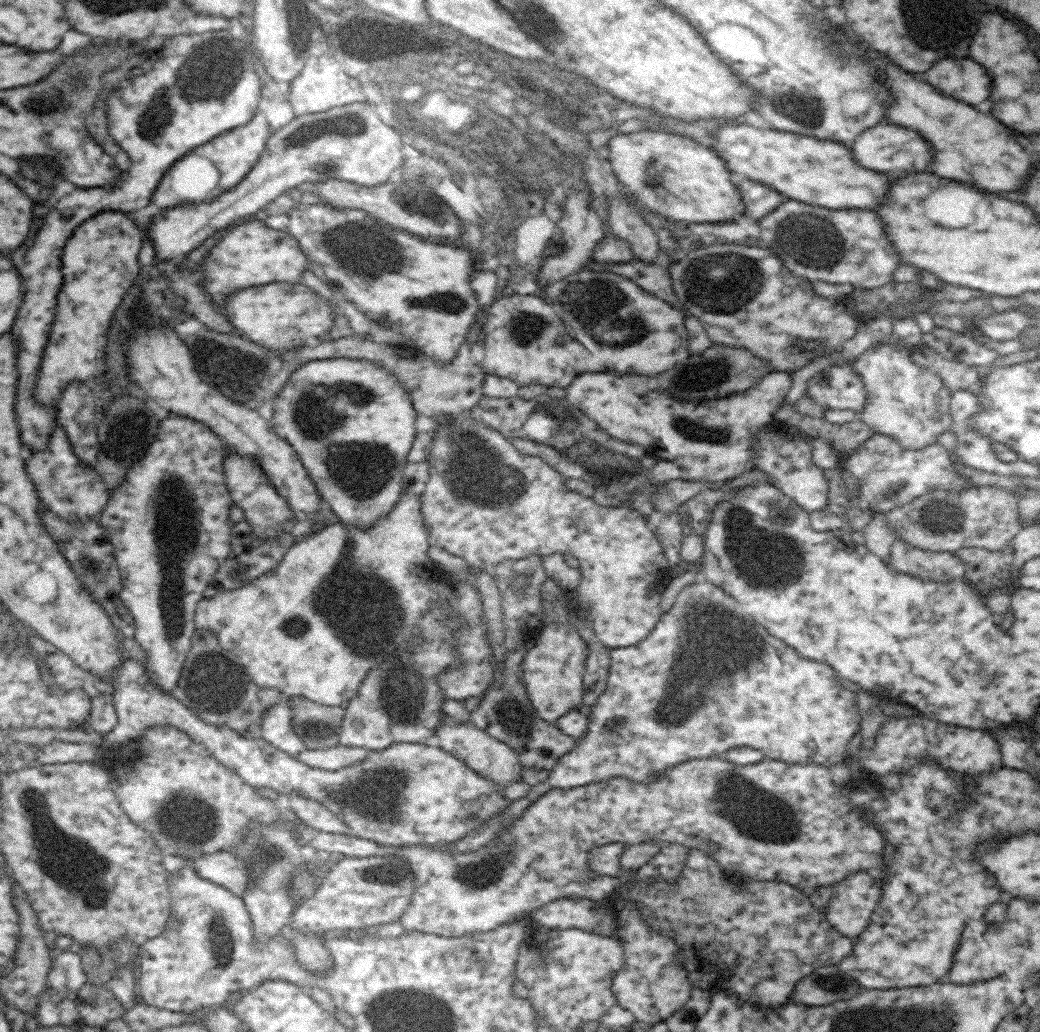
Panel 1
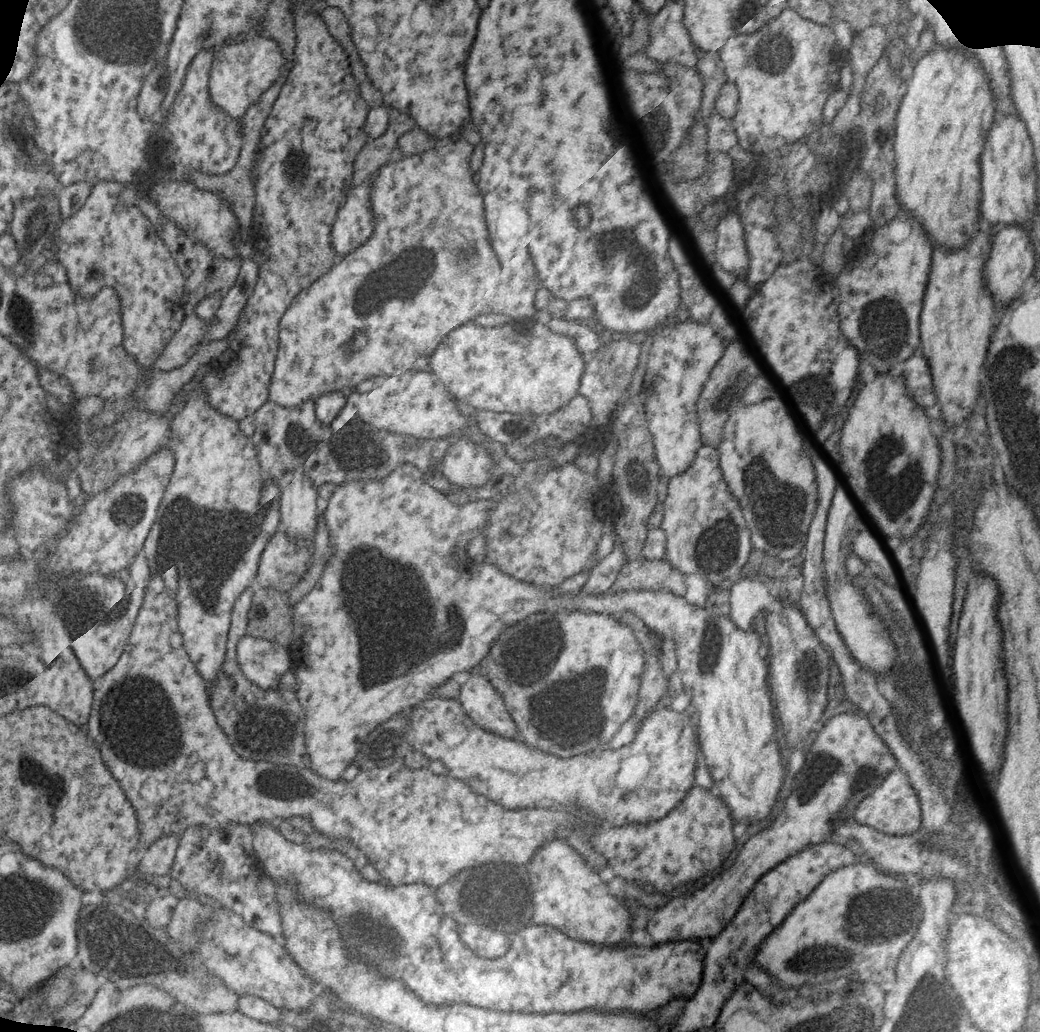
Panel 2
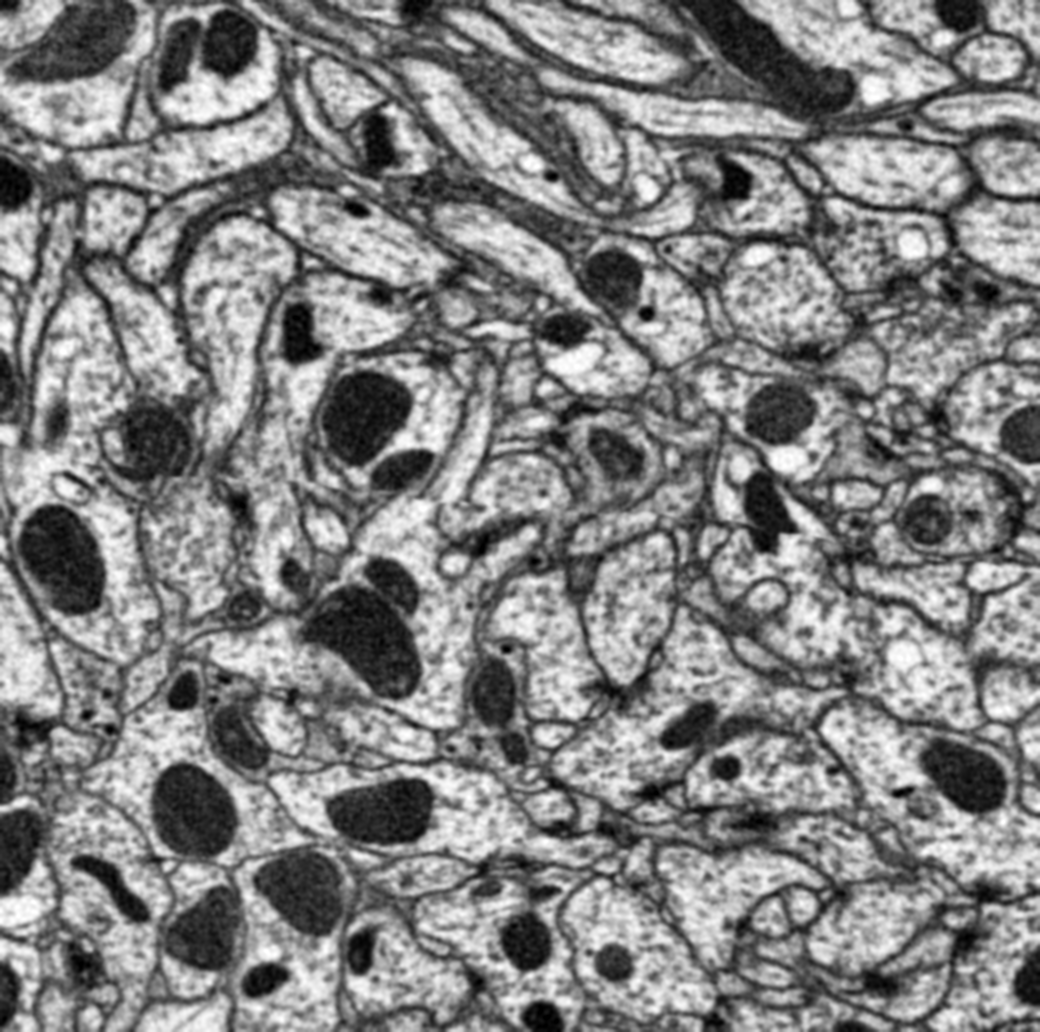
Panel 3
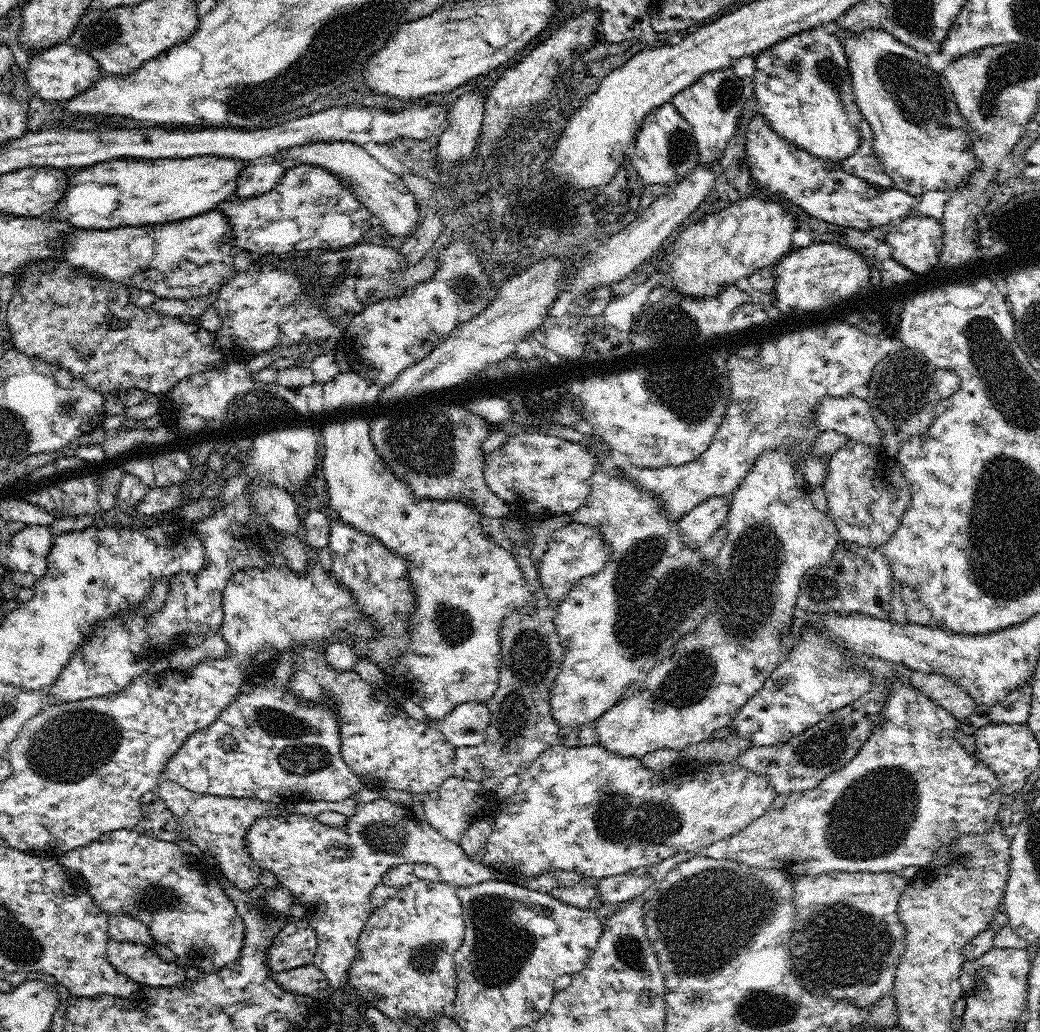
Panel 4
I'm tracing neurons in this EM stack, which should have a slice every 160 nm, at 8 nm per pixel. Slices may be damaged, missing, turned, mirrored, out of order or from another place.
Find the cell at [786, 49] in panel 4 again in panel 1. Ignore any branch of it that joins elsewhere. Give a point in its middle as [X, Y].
[198, 85]

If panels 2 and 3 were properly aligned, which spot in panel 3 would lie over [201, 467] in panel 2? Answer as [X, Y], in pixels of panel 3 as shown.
[463, 827]

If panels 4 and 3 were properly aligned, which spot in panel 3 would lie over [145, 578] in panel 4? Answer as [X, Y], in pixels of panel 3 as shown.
[865, 596]

